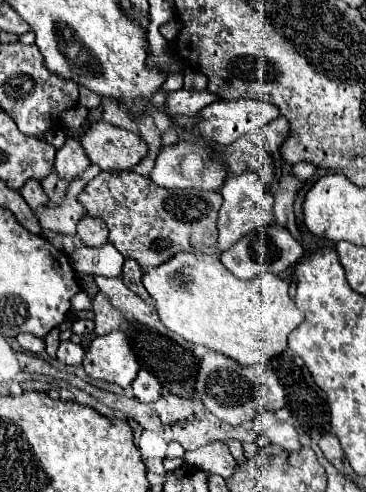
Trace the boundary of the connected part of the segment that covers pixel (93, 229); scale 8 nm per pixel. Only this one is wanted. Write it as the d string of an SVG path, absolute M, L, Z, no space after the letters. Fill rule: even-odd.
M84 215L78 223L78 237L88 247L100 247L108 241L108 227L104 227L102 219L92 219L90 215Z

